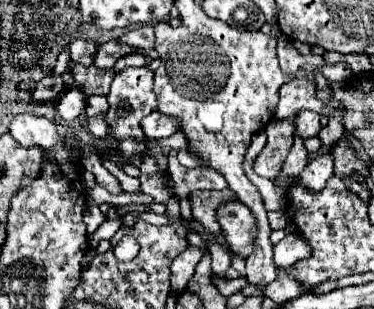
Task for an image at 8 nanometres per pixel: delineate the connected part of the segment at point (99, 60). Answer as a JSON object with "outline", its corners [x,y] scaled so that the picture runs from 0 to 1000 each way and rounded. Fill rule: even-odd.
{"outline":[[[307,129],[265,142],[259,149],[259,175],[249,188],[249,214],[259,214],[259,220],[297,220],[324,181],[340,181],[340,175],[350,175],[361,162],[366,155],[350,155],[340,142],[318,142]]]}

